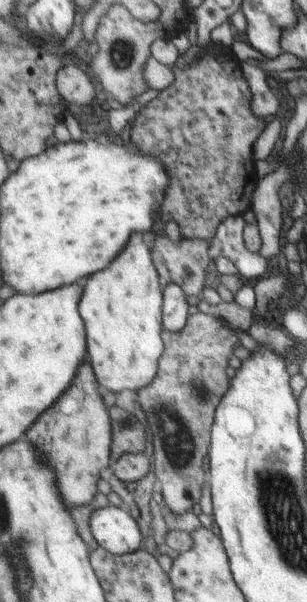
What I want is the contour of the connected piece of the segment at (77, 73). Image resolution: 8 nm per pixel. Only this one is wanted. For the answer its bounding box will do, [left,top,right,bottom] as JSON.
[57,63,93,106]

